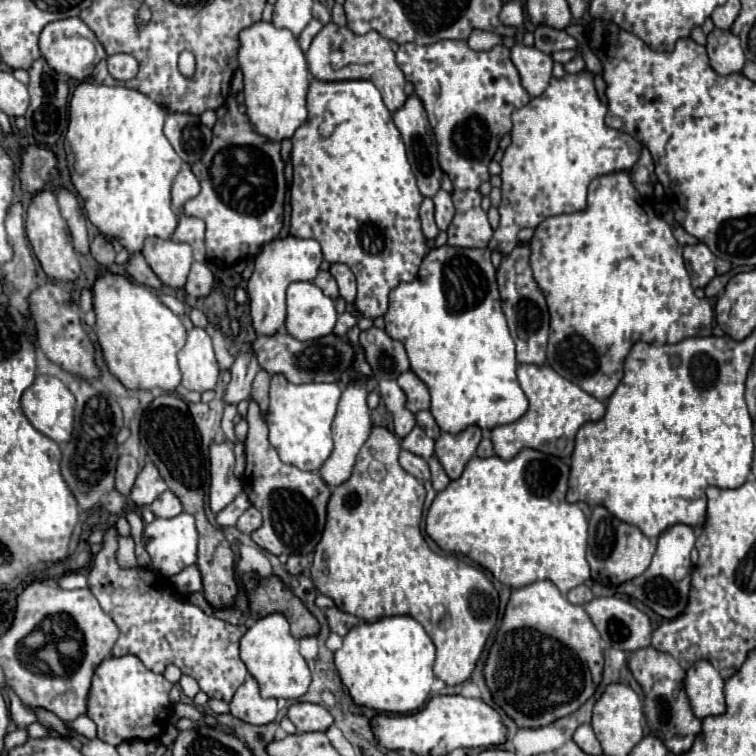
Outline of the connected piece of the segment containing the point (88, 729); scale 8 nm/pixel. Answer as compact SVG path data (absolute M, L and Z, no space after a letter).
M79 716L77 720L71 722L71 728L81 734L81 736L87 736L87 738L95 738L97 736L97 726L93 724L93 720L89 716Z

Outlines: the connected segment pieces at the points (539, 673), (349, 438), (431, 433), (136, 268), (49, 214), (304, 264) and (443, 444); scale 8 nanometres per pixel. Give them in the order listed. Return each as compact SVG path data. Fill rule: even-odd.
M539 580L523 588L515 588L505 608L501 628L495 642L489 648L483 666L483 678L495 704L509 716L519 728L541 728L563 716L573 714L595 692L595 680L601 680L601 672L591 672L591 666L603 666L601 636L593 626L583 606L571 604L551 580Z
M361 350L355 356L353 370L357 374L357 382L349 384L343 390L341 400L339 400L339 408L337 408L337 416L335 416L335 422L333 422L333 444L335 444L335 448L333 448L331 456L325 460L325 464L319 468L319 474L325 480L325 484L329 484L329 488L335 488L335 486L343 484L351 476L355 458L357 458L363 442L367 440L367 436L371 432L371 418L369 418L369 408L367 408L367 394L371 390L375 390L377 380L371 374L371 368L365 362L365 356L363 356Z
M421 410L421 412L417 414L417 424L425 430L425 434L427 434L429 438L433 438L433 440L439 438L441 430L439 430L439 426L437 426L437 422L435 422L435 418L433 418L433 414L431 414L429 410Z
M133 254L131 256L131 262L127 264L127 272L139 284L145 284L145 286L155 288L155 290L163 288L163 282L155 276L155 272L149 268L149 264L145 262L145 258L141 254Z
M41 190L41 192L33 194L31 204L27 208L25 230L27 230L29 242L35 250L35 256L39 258L41 268L45 270L47 276L51 276L59 282L69 282L69 280L75 280L79 276L79 254L73 248L67 222L63 220L59 206L57 206L57 198L51 190Z
M289 234L285 238L275 238L263 244L261 252L255 258L255 270L247 282L251 318L253 318L253 328L257 330L257 334L271 336L285 324L287 286L295 280L313 280L319 272L321 262L323 262L321 246L317 244L317 240L311 240L311 238L295 238Z
M469 426L459 434L443 432L441 438L435 442L435 454L451 480L461 476L465 464L475 456L479 442L481 442L479 426Z

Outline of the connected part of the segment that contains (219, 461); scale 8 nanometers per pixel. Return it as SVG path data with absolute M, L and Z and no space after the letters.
M229 442L211 444L209 460L211 460L209 506L213 512L219 512L227 504L231 504L233 498L241 492L241 482L233 474L233 466L235 466L233 446Z

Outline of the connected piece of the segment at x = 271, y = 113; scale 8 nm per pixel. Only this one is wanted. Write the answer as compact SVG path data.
M259 20L239 32L237 60L245 80L245 106L253 130L275 142L291 138L293 132L307 122L305 96L311 82L297 38L287 28L275 28L271 22Z

